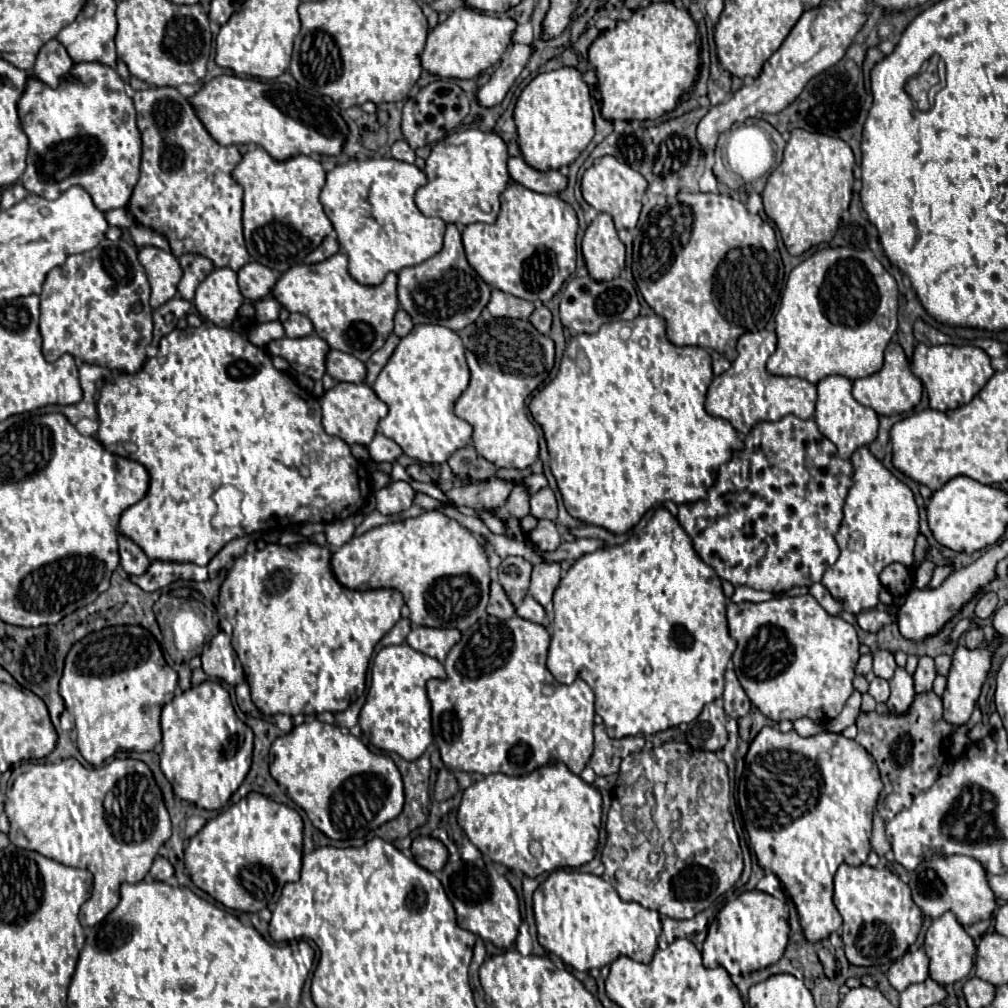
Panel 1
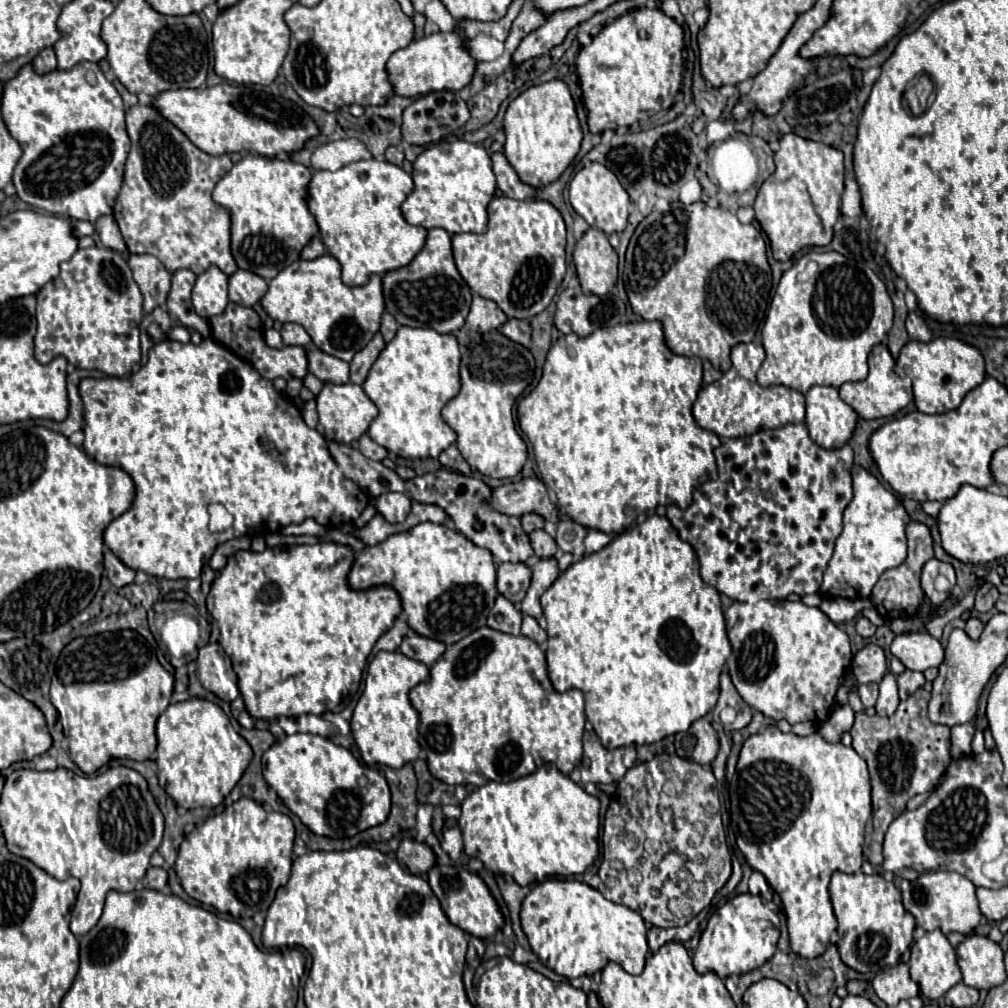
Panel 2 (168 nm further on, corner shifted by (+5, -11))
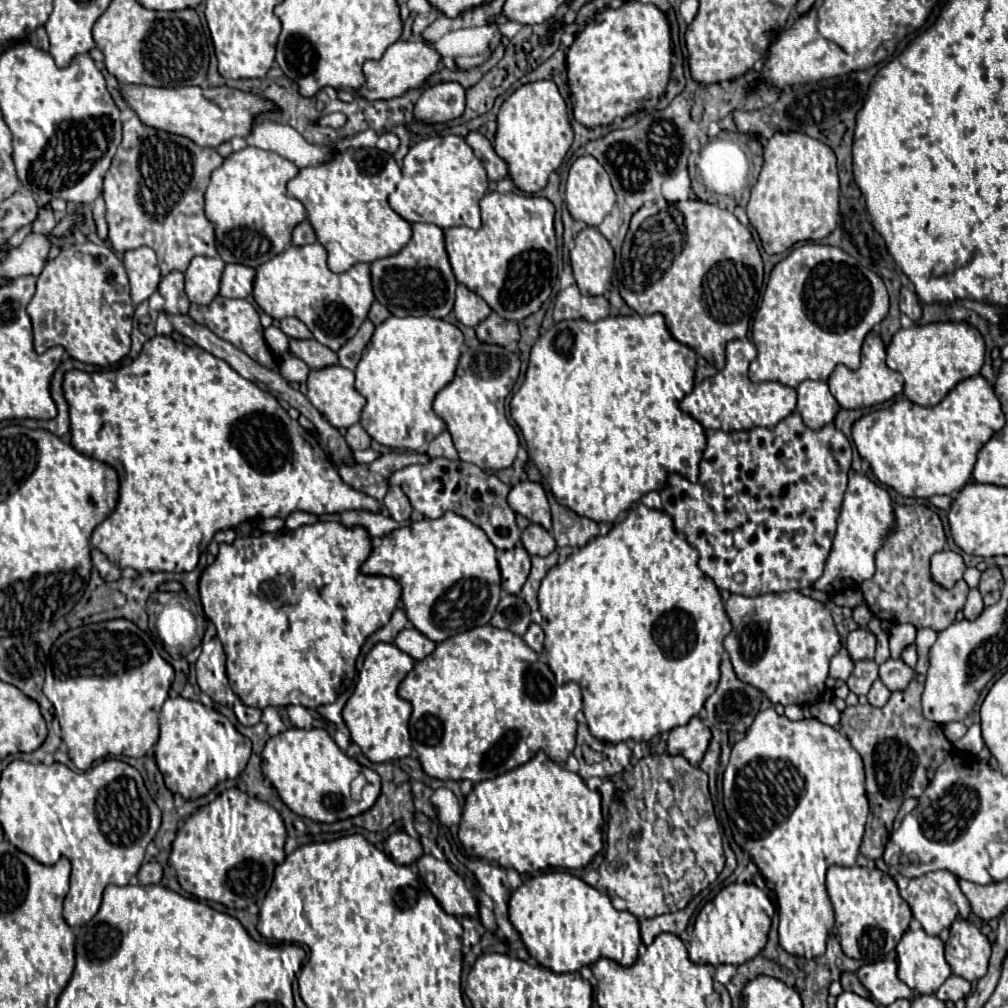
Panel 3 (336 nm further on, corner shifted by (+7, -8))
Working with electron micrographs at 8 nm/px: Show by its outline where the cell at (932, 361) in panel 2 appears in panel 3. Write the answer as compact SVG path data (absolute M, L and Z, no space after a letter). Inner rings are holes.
M932 323L932 325L912 325L908 329L900 329L892 343L886 349L886 365L892 371L898 371L904 377L904 395L922 407L938 405L948 391L952 391L960 381L978 375L984 365L984 339L982 335L970 327L968 323Z

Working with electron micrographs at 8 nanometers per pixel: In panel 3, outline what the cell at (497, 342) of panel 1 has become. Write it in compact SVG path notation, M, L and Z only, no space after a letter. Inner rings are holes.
M480 343L474 349L466 349L460 357L458 369L456 369L456 377L452 379L452 383L448 383L434 399L434 413L438 417L444 419L446 429L452 435L452 441L458 449L458 455L462 461L474 463L480 469L508 469L518 453L520 447L520 439L518 433L514 431L514 427L508 423L506 419L506 397L510 395L516 379L520 373L520 359L514 351L508 351L500 345L492 345L492 343Z

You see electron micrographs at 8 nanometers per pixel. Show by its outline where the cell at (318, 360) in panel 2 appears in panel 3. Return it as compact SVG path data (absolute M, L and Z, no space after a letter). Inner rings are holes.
M290 339L290 353L302 359L310 369L338 365L338 355L316 339Z

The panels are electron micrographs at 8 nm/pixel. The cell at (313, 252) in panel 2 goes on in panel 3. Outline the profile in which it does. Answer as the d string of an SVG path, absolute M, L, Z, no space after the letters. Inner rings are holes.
M302 221L292 233L292 243L294 245L310 245L310 243L316 243L316 241L318 241L316 233L314 233L314 229L308 221Z

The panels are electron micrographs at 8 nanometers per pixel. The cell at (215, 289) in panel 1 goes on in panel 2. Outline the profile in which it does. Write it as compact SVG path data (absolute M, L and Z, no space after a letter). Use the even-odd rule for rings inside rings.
M210 266L196 278L192 288L192 306L202 318L222 314L228 304L228 276L218 268Z

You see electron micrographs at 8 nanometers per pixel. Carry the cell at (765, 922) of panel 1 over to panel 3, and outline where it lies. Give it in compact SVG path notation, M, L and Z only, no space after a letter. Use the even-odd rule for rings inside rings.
M732 883L707 902L696 919L694 937L690 941L690 959L698 965L742 965L754 959L764 947L770 931L770 918L776 909L767 894L756 885Z

